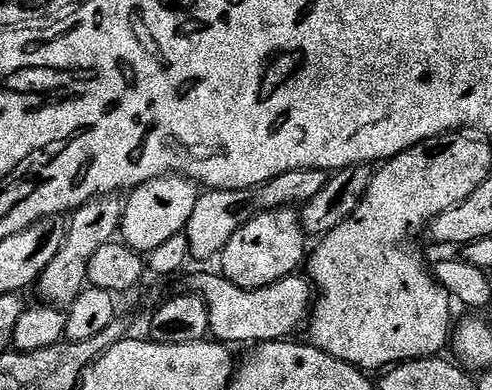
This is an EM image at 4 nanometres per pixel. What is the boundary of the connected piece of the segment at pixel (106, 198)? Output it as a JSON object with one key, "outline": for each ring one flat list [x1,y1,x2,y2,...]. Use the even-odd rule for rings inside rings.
{"outline":[[99,195,86,205,71,212,70,222,66,227,64,244,58,249,58,257,46,265,46,269,34,284,34,291,40,294,39,302,50,307,67,308,78,298,88,283,90,257,102,249,102,245,113,242,120,229,120,218,124,212,124,203,116,195]]}

